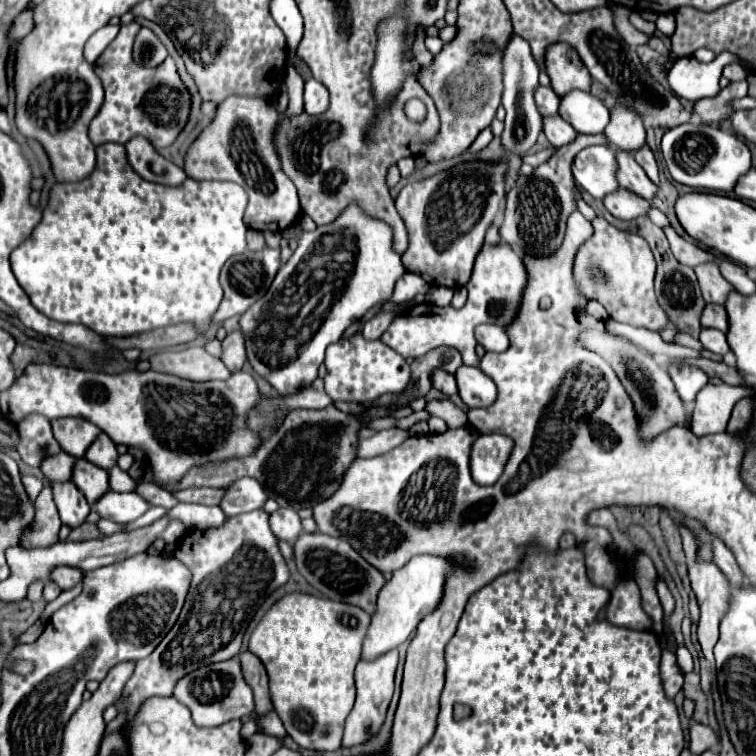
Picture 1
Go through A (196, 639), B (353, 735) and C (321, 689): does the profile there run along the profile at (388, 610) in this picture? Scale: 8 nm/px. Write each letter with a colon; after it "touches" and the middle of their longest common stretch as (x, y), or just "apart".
A: apart
B: touches (378, 656)
C: touches (363, 637)

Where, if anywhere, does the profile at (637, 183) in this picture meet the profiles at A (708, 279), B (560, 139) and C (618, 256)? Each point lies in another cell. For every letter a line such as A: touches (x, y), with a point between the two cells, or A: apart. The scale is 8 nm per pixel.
A: apart
B: apart
C: apart

